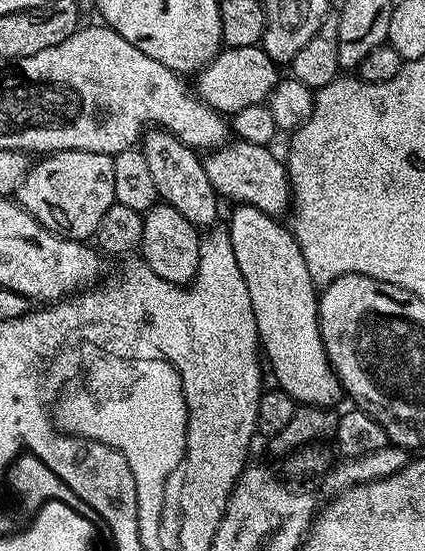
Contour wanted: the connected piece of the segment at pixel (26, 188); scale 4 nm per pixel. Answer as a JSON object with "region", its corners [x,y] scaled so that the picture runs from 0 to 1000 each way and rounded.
{"region":[[[134,272],[85,292],[40,347],[40,365],[68,392],[146,432],[221,434],[238,392],[271,365],[266,285],[238,276]]]}

